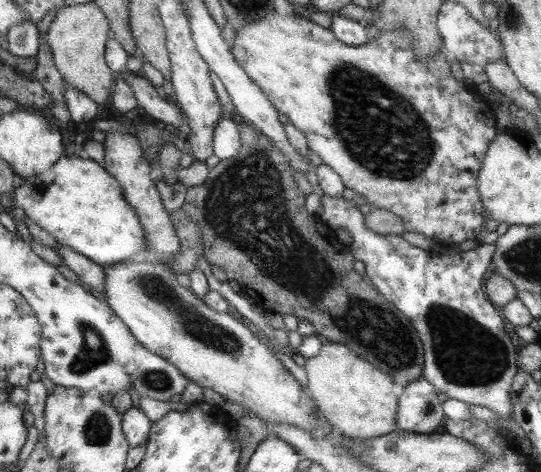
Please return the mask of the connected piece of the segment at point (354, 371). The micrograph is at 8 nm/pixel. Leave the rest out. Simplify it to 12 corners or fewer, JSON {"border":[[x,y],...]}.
{"border":[[350,348],[305,363],[308,394],[335,433],[396,431],[400,390]]}

